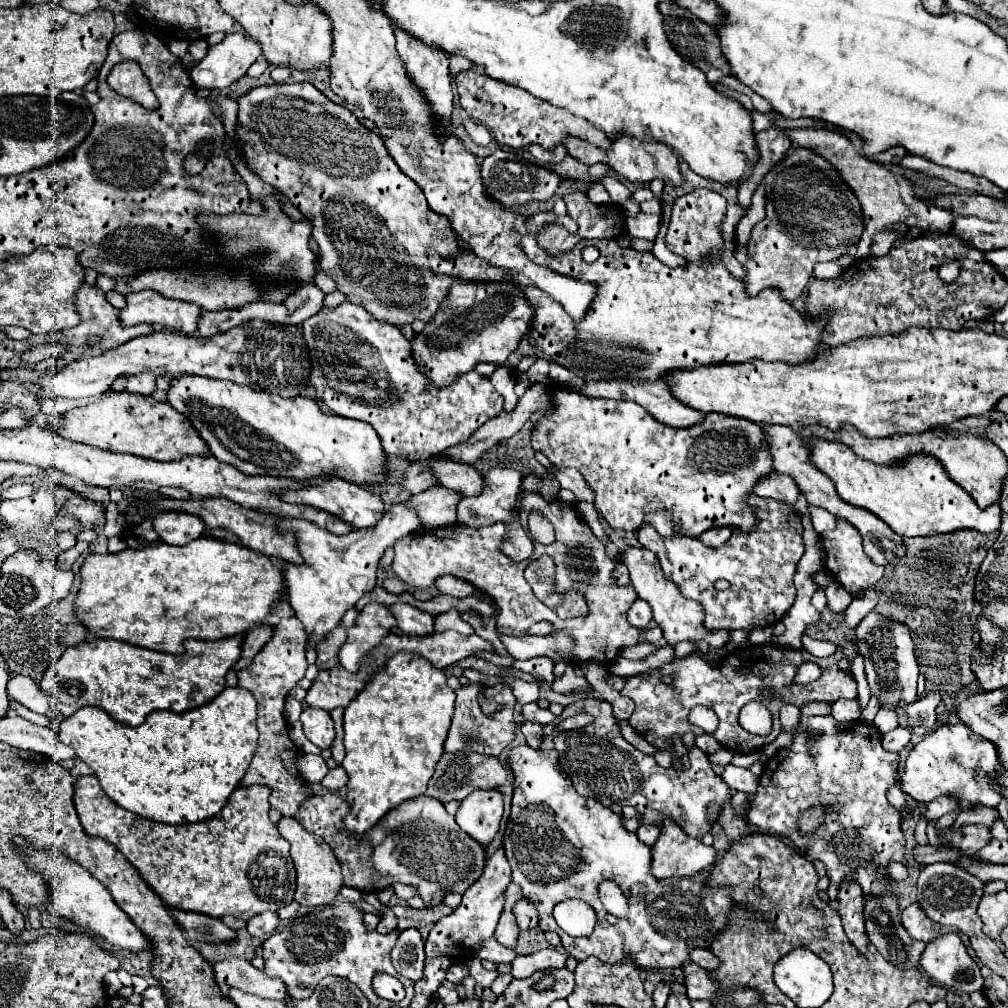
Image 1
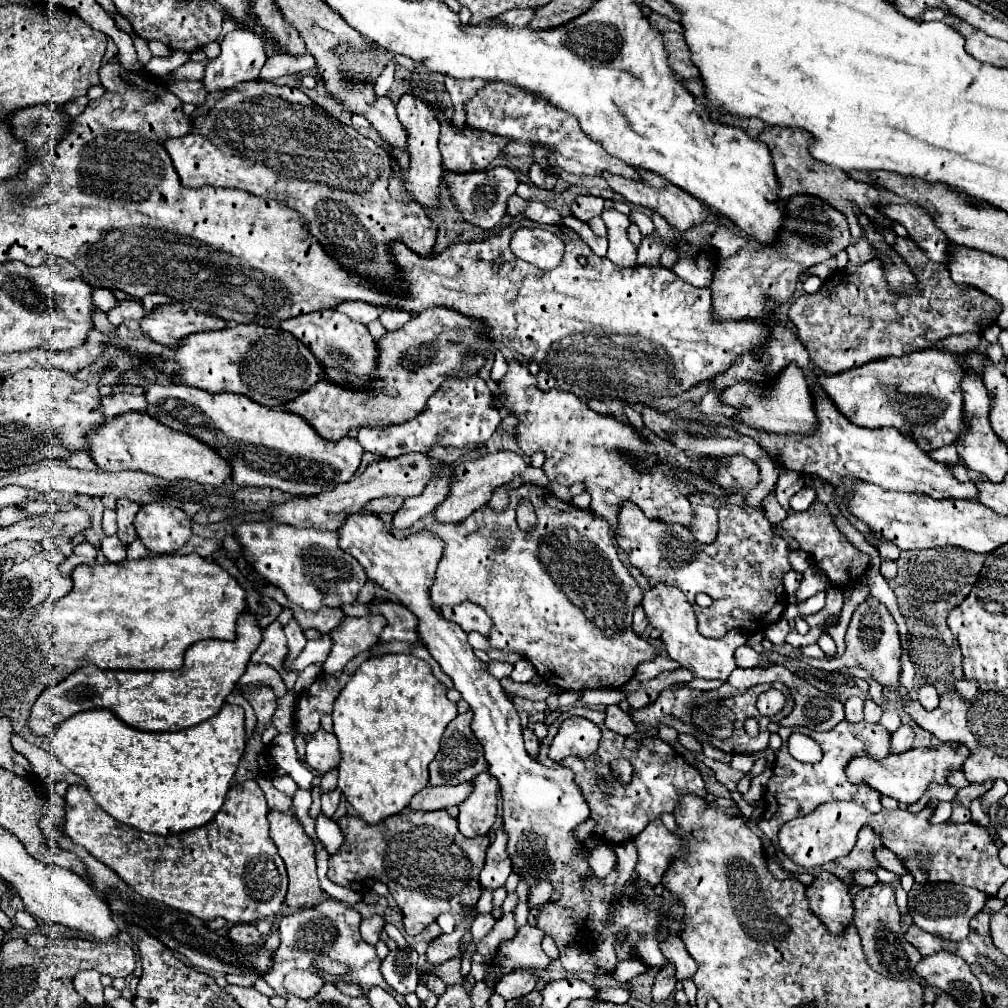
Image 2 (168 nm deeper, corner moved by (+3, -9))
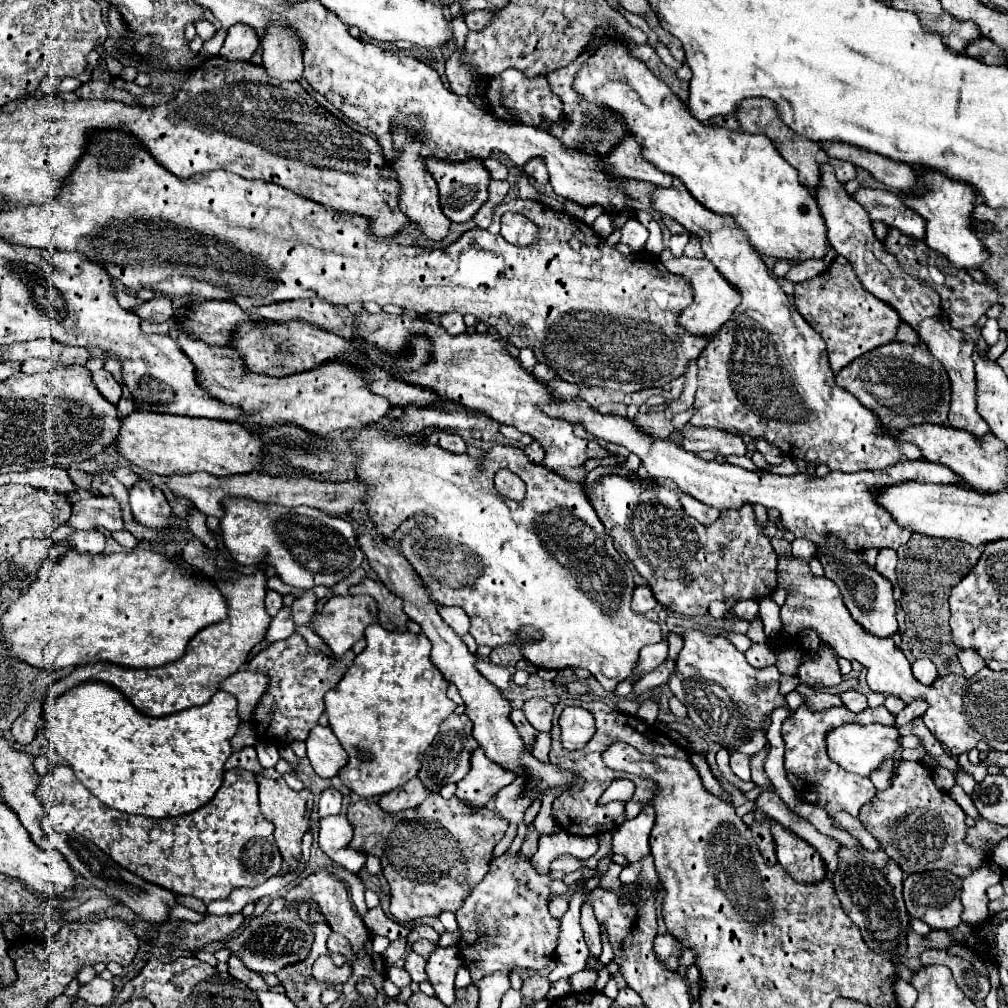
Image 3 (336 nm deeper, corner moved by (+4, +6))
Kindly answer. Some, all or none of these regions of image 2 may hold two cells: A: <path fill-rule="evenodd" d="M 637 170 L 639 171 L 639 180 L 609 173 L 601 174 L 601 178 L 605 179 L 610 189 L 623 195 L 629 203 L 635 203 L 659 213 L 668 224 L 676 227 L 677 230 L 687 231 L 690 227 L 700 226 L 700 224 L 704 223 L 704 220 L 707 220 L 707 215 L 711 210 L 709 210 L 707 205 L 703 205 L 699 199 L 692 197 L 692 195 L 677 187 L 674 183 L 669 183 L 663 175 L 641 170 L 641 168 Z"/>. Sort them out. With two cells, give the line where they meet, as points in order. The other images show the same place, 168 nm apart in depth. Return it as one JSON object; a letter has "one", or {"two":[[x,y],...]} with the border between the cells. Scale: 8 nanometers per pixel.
{"A":"one"}

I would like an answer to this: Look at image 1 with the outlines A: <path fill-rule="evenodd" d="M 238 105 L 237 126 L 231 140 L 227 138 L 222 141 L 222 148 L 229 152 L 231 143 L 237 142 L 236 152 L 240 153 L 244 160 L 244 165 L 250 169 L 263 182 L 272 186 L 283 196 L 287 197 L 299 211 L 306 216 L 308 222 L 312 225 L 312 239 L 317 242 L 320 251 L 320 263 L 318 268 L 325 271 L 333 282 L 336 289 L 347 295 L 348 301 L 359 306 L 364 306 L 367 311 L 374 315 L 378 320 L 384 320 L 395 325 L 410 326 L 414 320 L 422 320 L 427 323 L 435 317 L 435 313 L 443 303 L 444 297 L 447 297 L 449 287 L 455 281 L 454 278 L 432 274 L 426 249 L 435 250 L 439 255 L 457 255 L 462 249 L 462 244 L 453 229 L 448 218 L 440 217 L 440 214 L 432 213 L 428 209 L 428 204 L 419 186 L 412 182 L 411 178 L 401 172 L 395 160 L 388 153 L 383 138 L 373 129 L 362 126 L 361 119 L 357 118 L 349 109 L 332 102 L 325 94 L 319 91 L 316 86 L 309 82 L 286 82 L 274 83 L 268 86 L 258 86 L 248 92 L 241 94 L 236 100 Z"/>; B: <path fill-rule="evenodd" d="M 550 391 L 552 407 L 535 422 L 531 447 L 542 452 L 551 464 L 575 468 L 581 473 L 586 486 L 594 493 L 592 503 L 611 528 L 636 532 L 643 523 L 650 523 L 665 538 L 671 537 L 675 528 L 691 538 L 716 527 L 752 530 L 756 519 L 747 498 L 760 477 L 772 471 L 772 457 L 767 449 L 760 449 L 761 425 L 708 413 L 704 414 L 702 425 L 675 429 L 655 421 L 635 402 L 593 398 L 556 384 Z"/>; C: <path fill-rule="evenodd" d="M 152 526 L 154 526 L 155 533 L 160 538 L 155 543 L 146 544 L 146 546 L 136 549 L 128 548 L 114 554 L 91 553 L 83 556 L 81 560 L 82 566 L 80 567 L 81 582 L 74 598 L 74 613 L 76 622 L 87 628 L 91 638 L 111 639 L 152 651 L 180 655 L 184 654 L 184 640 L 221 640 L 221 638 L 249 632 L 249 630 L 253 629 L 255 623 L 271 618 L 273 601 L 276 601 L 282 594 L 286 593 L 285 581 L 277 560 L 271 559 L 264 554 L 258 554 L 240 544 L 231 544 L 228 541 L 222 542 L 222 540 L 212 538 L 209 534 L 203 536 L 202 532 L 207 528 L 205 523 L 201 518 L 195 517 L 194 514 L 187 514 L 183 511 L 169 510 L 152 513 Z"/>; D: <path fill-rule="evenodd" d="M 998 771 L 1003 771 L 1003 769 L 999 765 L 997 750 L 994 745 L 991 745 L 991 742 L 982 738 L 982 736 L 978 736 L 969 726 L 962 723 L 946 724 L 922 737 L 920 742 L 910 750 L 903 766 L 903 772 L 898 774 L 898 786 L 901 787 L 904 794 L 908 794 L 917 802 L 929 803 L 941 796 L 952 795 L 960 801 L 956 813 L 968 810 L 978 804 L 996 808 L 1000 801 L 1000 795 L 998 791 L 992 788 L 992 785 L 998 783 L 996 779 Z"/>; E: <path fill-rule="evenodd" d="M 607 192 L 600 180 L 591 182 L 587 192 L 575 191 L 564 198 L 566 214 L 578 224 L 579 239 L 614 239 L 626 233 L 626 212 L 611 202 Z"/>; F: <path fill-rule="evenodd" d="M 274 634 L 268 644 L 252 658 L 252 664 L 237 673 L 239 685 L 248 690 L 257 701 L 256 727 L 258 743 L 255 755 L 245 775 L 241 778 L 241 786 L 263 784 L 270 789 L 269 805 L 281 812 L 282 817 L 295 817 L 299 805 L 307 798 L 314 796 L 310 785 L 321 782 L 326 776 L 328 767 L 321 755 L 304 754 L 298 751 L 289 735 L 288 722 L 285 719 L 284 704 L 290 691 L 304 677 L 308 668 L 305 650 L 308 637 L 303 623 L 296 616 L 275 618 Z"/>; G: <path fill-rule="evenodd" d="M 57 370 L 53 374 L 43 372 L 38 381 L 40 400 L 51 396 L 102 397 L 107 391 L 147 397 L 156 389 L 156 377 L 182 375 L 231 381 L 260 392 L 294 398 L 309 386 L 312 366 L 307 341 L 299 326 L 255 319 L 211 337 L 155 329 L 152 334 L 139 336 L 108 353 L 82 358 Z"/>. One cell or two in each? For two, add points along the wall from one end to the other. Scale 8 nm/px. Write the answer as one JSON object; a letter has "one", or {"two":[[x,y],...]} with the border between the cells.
{"A":"one","B":"one","C":{"two":[[201,536],[182,545],[173,545],[160,540]]},"D":"one","E":{"two":[[586,192],[586,198],[595,205],[612,203]]},"F":{"two":[[298,751],[295,759],[296,768],[300,775],[310,784]]},"G":{"two":[[156,376],[150,372],[144,372],[135,376],[121,376],[109,388],[110,390]]}}

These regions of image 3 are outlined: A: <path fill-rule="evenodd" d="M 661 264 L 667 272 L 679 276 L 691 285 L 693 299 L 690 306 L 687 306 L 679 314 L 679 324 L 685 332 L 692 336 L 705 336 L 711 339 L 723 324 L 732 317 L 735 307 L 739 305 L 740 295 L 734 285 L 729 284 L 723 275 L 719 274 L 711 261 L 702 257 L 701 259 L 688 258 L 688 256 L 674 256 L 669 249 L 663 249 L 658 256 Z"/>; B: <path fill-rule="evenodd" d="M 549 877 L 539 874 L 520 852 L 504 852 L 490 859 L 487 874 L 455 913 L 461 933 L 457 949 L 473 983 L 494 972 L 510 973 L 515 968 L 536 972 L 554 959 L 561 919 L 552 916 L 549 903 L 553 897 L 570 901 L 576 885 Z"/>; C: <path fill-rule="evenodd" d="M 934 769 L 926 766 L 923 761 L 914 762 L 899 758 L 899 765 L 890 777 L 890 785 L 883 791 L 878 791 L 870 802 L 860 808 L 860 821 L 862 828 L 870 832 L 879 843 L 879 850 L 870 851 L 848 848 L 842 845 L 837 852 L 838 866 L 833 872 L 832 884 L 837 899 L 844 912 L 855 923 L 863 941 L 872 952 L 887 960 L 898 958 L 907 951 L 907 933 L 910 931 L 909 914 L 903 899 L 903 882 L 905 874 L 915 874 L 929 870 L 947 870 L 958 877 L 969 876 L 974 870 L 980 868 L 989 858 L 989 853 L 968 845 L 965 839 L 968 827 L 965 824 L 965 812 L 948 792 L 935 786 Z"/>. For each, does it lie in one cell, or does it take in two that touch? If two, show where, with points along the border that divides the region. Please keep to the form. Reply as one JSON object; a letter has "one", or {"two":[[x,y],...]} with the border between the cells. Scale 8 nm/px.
{"A":"one","B":"one","C":{"two":[[880,849],[893,860],[904,872]]}}

